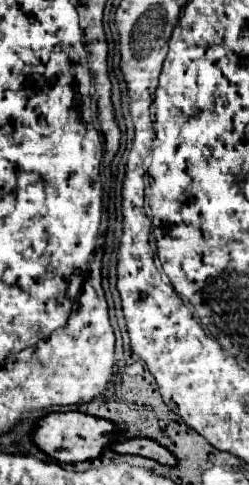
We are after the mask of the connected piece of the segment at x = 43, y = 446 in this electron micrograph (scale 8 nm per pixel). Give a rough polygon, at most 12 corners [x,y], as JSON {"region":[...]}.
{"region":[[49,413],[33,441],[57,463],[97,459],[119,439],[111,421]]}

